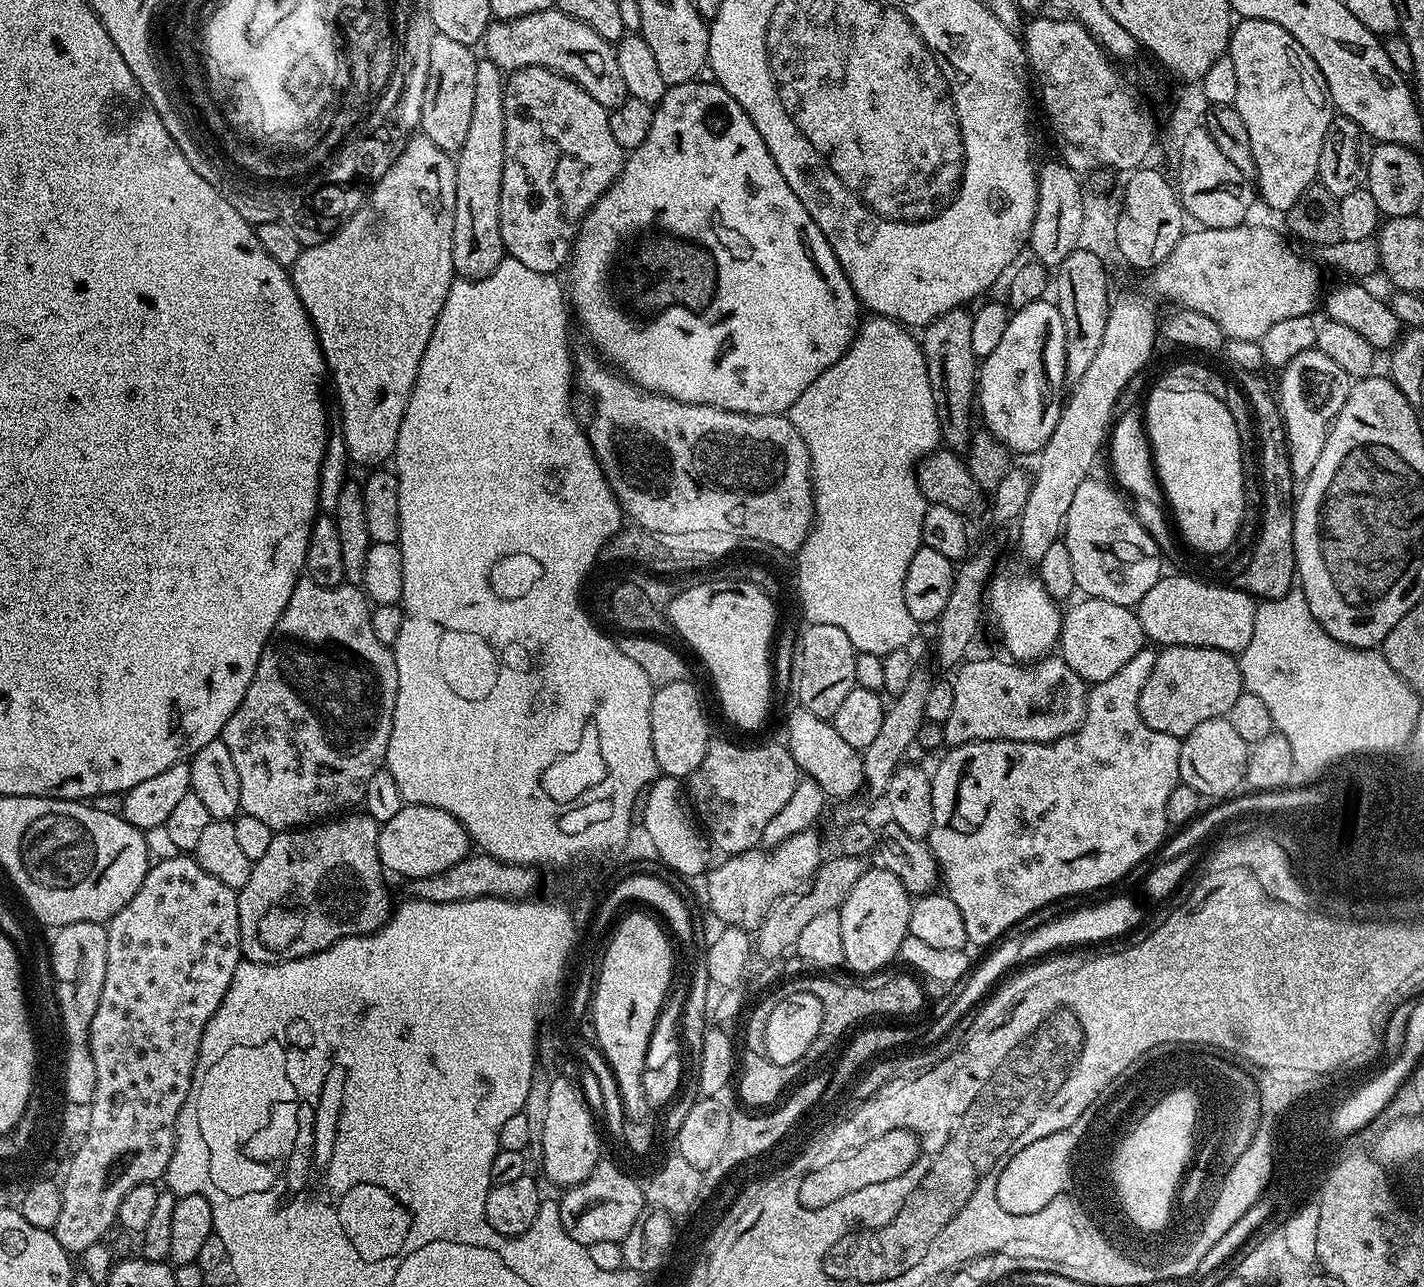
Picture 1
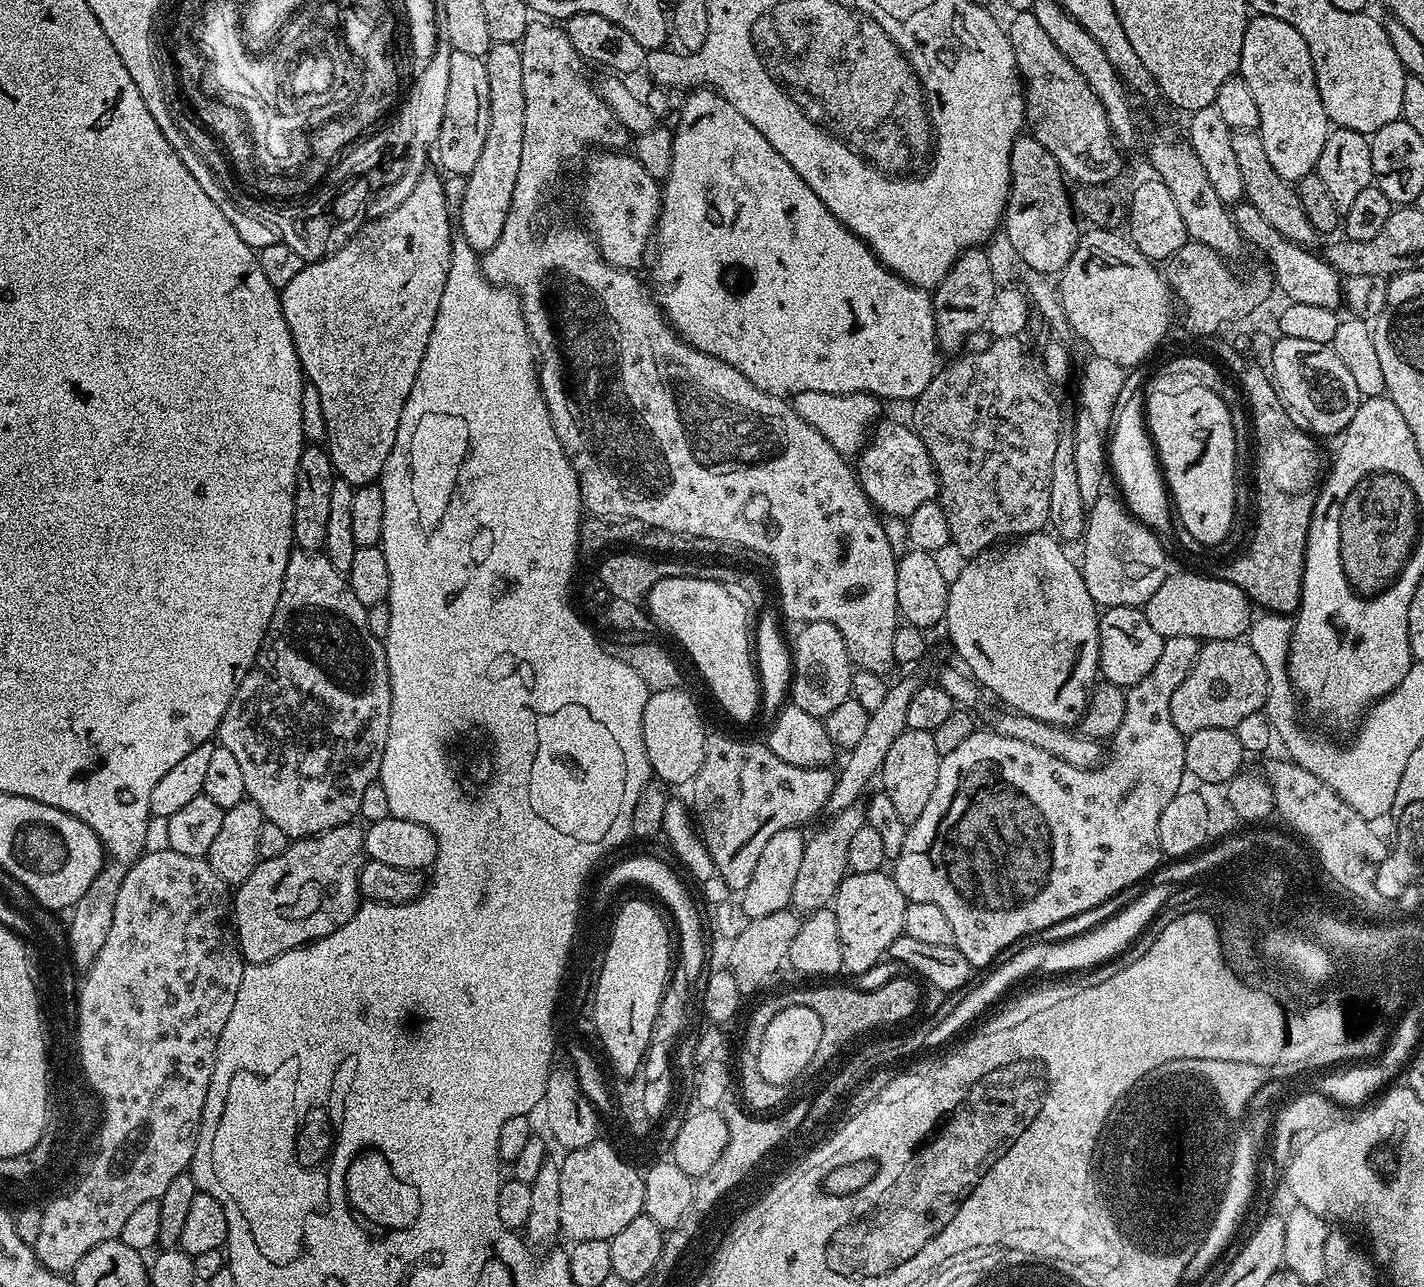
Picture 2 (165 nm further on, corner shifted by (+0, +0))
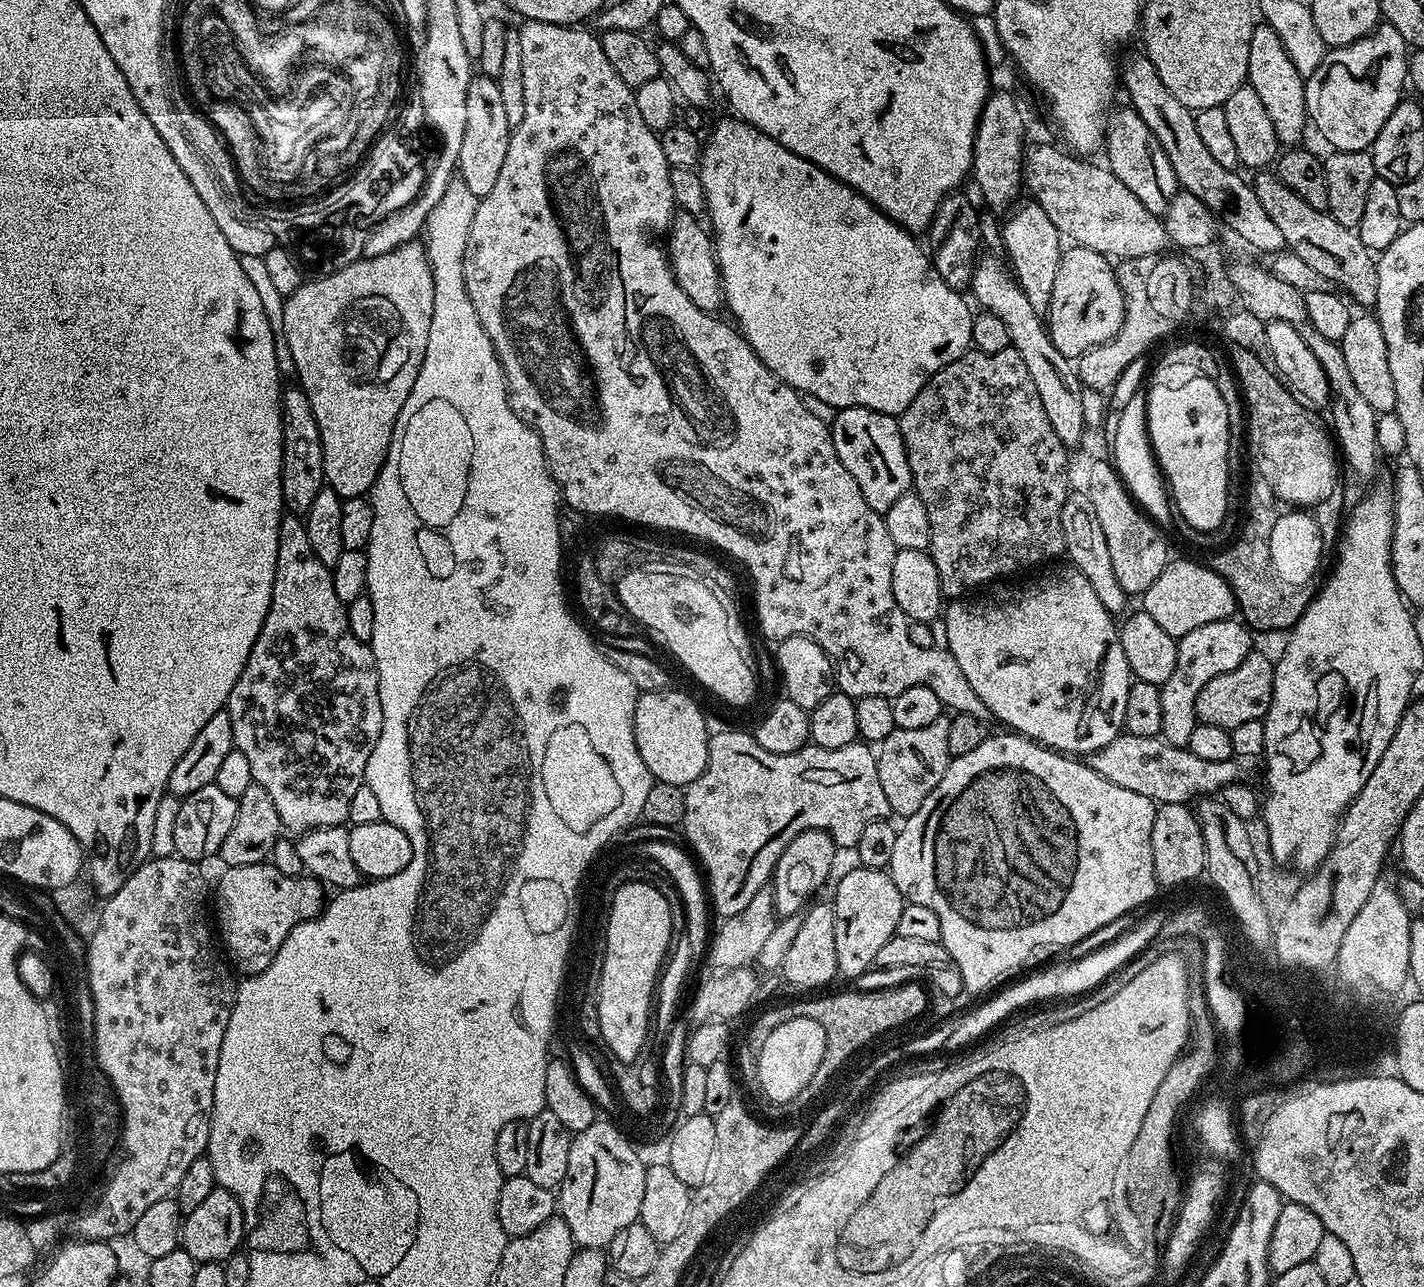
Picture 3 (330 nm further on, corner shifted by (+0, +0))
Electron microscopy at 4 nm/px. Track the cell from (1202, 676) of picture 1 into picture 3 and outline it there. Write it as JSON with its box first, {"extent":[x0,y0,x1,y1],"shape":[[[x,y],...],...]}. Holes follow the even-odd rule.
{"extent":[1196,650,1274,729],"shape":[[[1259,650],[1248,653],[1248,657],[1234,670],[1226,670],[1218,674],[1218,678],[1210,678],[1206,686],[1198,694],[1196,703],[1196,718],[1199,723],[1210,726],[1222,726],[1232,729],[1242,726],[1242,722],[1263,720],[1272,704],[1272,691],[1274,690],[1274,664],[1267,660]]]}

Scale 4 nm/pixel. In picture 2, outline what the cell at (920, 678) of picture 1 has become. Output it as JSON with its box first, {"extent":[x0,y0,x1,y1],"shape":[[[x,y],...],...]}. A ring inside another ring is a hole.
{"extent":[792,802,867,914],"shape":[[[853,802],[842,811],[833,813],[828,824],[805,839],[801,868],[794,882],[792,903],[795,911],[807,914],[819,908],[827,907],[834,899],[838,886],[848,874],[847,849],[855,831],[867,823],[865,807]]]}

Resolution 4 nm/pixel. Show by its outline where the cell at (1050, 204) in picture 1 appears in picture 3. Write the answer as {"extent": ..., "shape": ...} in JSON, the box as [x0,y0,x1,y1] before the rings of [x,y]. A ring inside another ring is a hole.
{"extent":[971,91,1024,214],"shape":[[[993,91],[976,123],[971,175],[982,186],[987,207],[997,214],[1007,213],[1021,199],[1024,183],[1024,116],[1014,96],[1011,91]]]}

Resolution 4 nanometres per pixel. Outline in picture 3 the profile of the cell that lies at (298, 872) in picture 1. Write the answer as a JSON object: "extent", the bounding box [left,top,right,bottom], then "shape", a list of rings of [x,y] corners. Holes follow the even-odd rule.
{"extent":[214,862,325,973],"shape":[[[270,862],[225,867],[223,871],[216,888],[214,884],[214,924],[223,951],[237,973],[266,970],[278,954],[278,946],[286,942],[286,934],[303,920],[316,919],[324,910],[325,885],[307,874],[287,876]]]}

